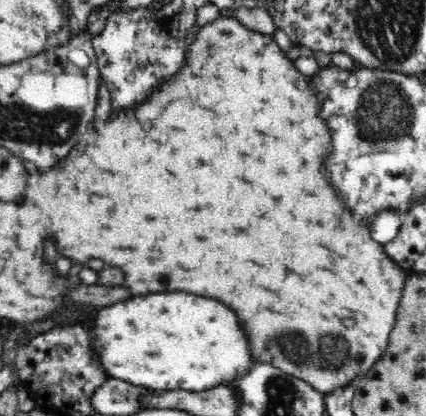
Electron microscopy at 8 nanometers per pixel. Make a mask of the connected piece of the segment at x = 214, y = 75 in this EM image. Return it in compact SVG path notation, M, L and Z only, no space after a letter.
M223 16L199 28L197 38L193 40L193 48L187 56L187 68L175 80L171 80L163 88L163 92L157 92L155 98L149 104L141 106L137 112L121 114L119 118L107 120L105 124L101 124L99 134L93 134L93 130L83 134L77 142L77 148L71 152L71 160L65 158L61 166L55 168L57 172L47 172L39 176L33 170L25 192L27 198L23 204L37 206L41 212L47 214L47 232L55 234L59 250L65 256L73 258L75 262L83 262L87 258L101 258L111 266L123 268L123 272L127 272L125 286L133 288L133 296L177 290L199 296L215 296L217 300L231 304L231 308L239 312L243 324L249 326L249 348L253 348L251 356L255 358L255 362L277 366L279 370L299 380L305 380L323 396L329 396L335 394L335 390L361 380L383 356L389 344L389 334L397 320L397 308L409 272L403 270L393 258L389 258L385 246L375 242L369 236L369 230L365 230L365 226L357 226L357 222L349 218L349 210L341 210L341 206L337 206L333 190L325 186L325 178L321 178L321 158L325 158L325 150L329 150L329 130L325 130L325 122L317 118L317 96L311 92L307 76L303 76L295 68L295 62L287 56L289 54L285 54L275 44L273 36L255 32L231 16Z

